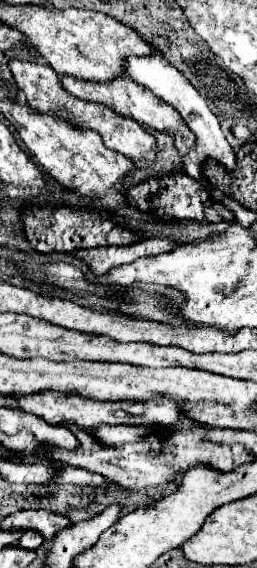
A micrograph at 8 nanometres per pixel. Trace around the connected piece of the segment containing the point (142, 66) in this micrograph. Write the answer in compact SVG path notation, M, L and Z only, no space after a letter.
M154 51L148 57L128 57L126 63L124 63L124 71L136 83L148 87L156 97L160 97L168 105L172 105L182 115L182 119L186 121L186 125L190 127L190 131L196 135L194 147L184 147L184 151L180 151L180 147L178 147L178 153L182 157L182 169L190 177L194 177L194 179L198 179L202 183L202 163L206 159L216 159L218 163L222 163L230 171L236 167L234 151L228 145L228 141L226 141L226 137L224 137L224 133L220 129L220 123L218 123L216 115L210 111L208 103L200 97L200 93L192 87L192 83L172 63L168 63L168 59L164 59L164 55L160 51Z

